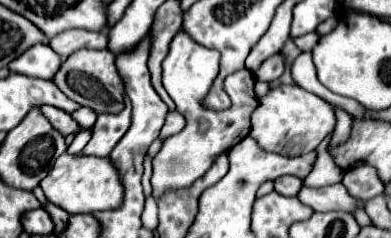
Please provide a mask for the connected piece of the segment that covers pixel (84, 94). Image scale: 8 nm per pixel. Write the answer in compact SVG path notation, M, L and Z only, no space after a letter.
M81 48L73 52L57 70L57 74L51 80L63 94L67 94L71 100L93 108L97 114L101 112L119 112L123 108L123 84L117 76L115 68L115 56L109 50L87 50Z

